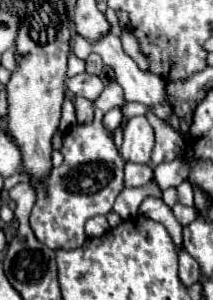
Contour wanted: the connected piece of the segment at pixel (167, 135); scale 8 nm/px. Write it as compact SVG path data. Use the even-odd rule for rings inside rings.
M148 112L146 118L156 132L152 166L158 166L160 162L170 162L170 160L176 160L178 156L182 156L186 150L186 142L182 138L182 134L176 132L166 120L158 120L158 116L154 116L152 112Z

